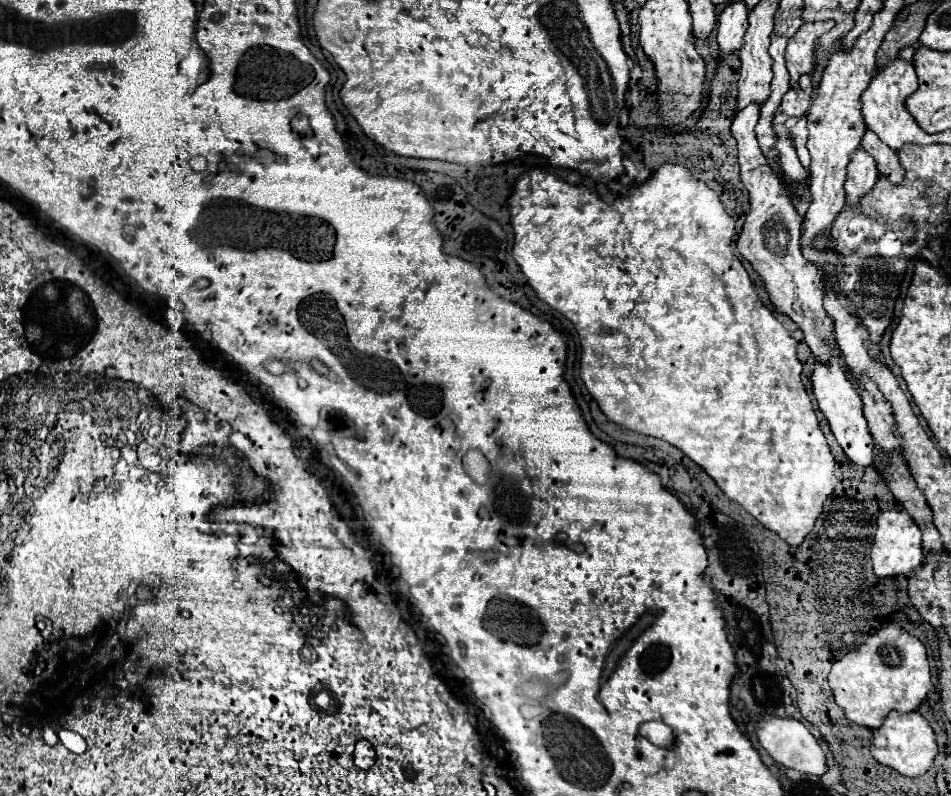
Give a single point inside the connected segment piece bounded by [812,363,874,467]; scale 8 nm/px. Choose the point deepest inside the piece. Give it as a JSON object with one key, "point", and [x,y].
{"point":[836,398]}

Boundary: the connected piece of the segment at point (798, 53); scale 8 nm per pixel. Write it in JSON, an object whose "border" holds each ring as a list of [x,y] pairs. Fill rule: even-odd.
{"border":[[[804,23],[794,37],[788,39],[786,45],[786,67],[790,73],[790,87],[798,87],[800,75],[810,75],[816,67],[816,41],[828,33],[834,27],[834,23]]]}

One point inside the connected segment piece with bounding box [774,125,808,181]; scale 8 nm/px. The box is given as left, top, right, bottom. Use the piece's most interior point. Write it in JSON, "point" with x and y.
{"point":[791,166]}

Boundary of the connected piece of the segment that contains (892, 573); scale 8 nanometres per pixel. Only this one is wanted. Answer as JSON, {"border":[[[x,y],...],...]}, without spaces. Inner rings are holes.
{"border":[[[880,511],[876,519],[876,535],[874,535],[874,545],[872,545],[872,563],[874,563],[874,573],[878,577],[896,577],[896,575],[906,575],[912,573],[924,559],[922,553],[922,535],[916,523],[912,523],[912,517],[906,511]]]}

